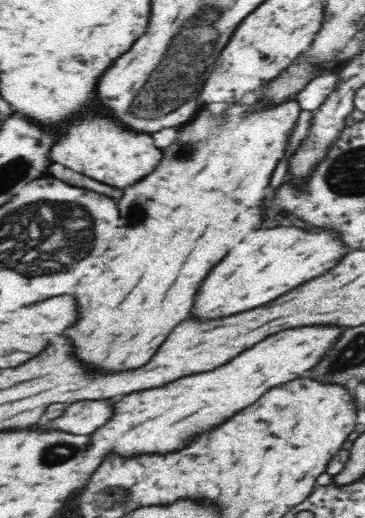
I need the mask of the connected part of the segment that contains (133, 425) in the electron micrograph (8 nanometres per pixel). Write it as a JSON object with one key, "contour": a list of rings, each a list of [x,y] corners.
{"contour":[[[307,324],[307,326],[289,328],[289,330],[283,330],[283,332],[277,332],[269,338],[265,338],[255,348],[237,356],[231,364],[225,364],[213,372],[187,376],[187,378],[181,378],[177,382],[167,384],[165,388],[129,394],[127,398],[117,402],[117,412],[111,418],[111,422],[107,422],[103,428],[99,428],[93,434],[93,442],[91,442],[89,452],[87,452],[87,458],[77,468],[77,488],[87,484],[93,470],[101,464],[103,456],[111,450],[127,456],[127,454],[137,454],[137,452],[171,452],[173,448],[183,448],[185,440],[189,440],[193,434],[207,430],[213,424],[219,424],[223,418],[229,418],[233,412],[253,404],[261,394],[265,394],[270,388],[309,373],[325,358],[325,352],[329,352],[329,348],[333,348],[333,344],[337,344],[337,340],[345,334],[345,330],[347,330],[345,326],[337,326],[337,324],[321,324],[321,326],[309,326]]]}

